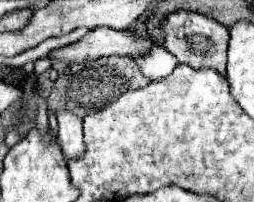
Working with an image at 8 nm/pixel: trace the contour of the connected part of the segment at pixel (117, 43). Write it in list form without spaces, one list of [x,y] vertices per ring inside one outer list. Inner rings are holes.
[[[108,27],[90,31],[84,39],[80,39],[78,43],[72,43],[64,49],[58,49],[56,53],[52,53],[52,57],[58,59],[66,59],[66,61],[88,61],[88,59],[96,59],[102,55],[144,55],[146,51],[150,51],[152,41],[150,37],[142,39],[132,39],[130,31],[114,31]]]

